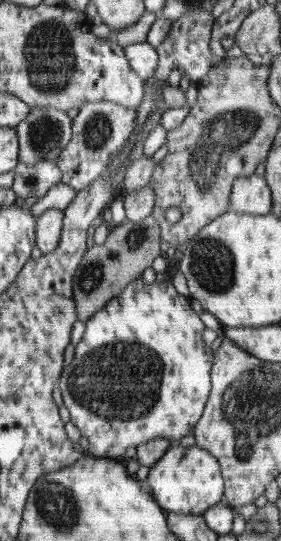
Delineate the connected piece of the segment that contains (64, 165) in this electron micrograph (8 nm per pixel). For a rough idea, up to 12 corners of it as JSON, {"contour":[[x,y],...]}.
{"contour":[[88,102],[55,163],[82,191],[133,133],[137,109]]}

